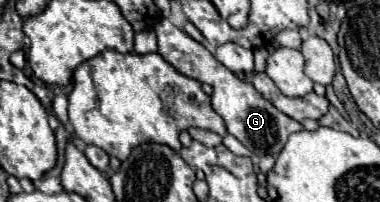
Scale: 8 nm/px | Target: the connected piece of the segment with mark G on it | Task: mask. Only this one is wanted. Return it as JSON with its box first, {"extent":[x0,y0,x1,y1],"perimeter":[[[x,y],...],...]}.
{"extent":[155,18,303,156],"perimeter":[[[163,18],[155,26],[155,34],[159,40],[157,52],[161,52],[169,64],[173,64],[181,74],[213,86],[211,102],[213,102],[215,112],[223,118],[227,132],[231,136],[235,136],[237,140],[241,140],[253,154],[277,156],[281,152],[281,148],[285,146],[289,134],[303,130],[303,126],[299,122],[285,116],[269,100],[265,100],[261,96],[261,92],[257,92],[257,88],[253,88],[251,82],[241,80],[241,78],[237,78],[237,74],[229,72],[229,68],[225,68],[201,42],[193,40],[187,32],[179,30],[167,18]]]}

